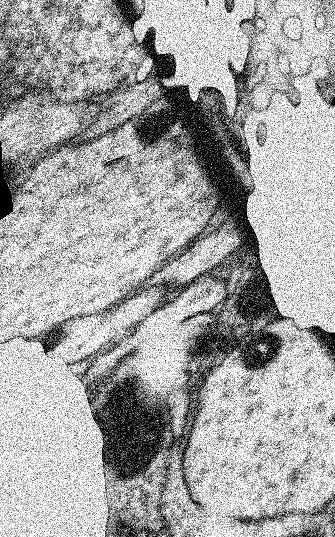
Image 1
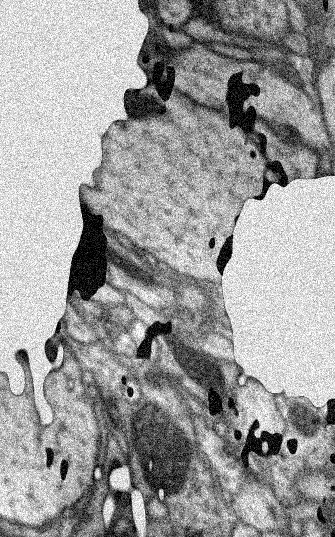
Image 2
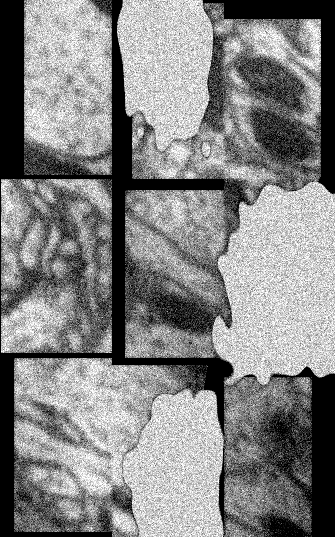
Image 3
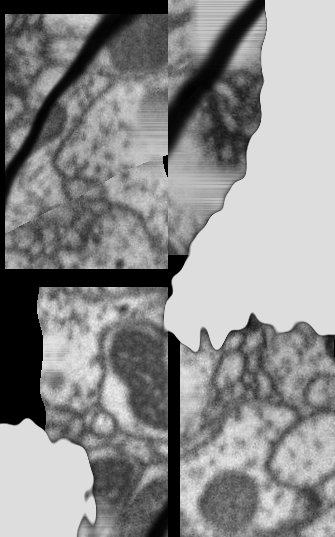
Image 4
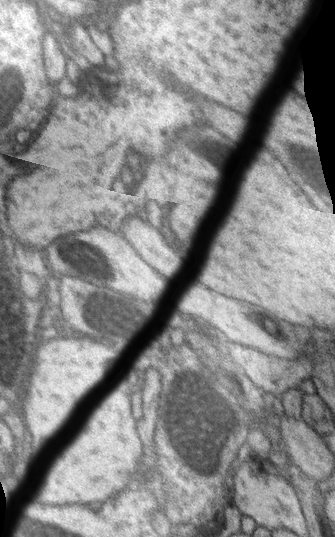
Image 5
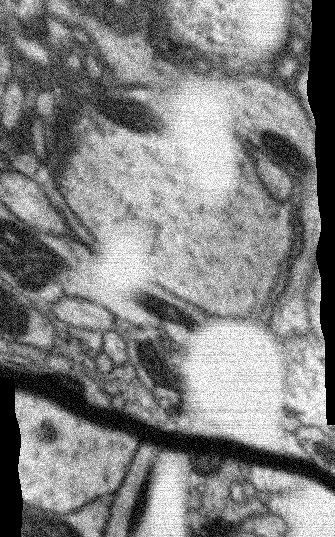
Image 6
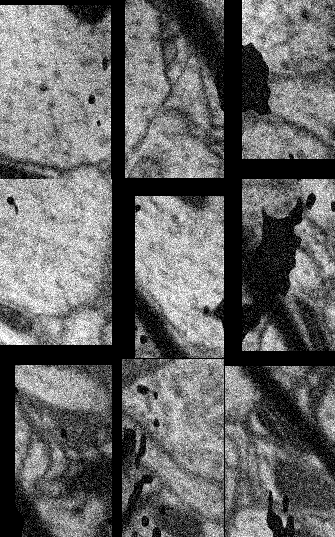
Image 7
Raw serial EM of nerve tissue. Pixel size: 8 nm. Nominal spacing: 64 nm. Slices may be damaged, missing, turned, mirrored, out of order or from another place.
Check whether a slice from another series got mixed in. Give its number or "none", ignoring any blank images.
4

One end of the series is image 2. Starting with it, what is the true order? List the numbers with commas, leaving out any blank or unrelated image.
2, 6, 3, 7, 5, 1

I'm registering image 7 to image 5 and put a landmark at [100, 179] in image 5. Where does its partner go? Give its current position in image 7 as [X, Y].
[299, 382]

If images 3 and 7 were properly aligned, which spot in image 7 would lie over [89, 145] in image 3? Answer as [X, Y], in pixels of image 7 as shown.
[57, 156]

